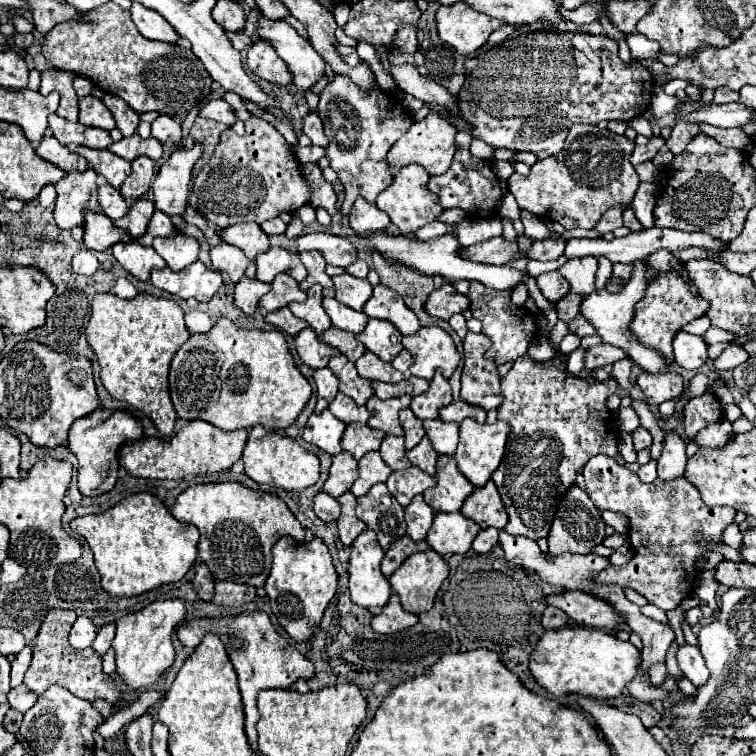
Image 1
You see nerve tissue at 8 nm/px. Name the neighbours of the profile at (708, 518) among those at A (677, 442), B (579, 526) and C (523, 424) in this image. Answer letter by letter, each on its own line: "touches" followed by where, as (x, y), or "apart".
A: touches (669, 479)
B: touches (593, 501)
C: touches (603, 454)

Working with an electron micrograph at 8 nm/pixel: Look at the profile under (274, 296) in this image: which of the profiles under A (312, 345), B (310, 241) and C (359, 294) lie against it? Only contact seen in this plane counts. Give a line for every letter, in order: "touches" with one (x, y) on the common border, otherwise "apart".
A: apart
B: apart
C: apart

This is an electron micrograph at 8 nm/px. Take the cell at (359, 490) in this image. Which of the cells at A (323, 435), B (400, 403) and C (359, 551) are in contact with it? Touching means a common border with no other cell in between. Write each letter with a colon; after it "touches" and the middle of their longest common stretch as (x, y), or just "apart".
A: apart
B: apart
C: apart

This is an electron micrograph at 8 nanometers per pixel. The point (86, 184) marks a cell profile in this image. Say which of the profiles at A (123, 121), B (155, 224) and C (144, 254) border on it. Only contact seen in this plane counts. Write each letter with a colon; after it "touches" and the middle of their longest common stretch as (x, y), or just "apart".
A: apart
B: apart
C: apart

